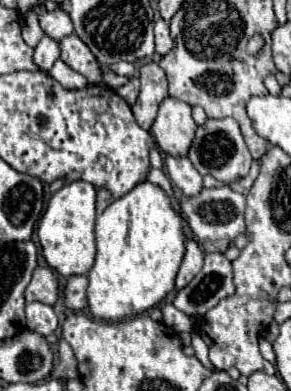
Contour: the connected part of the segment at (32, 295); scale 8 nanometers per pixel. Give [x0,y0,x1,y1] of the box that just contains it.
[26,267,58,305]

